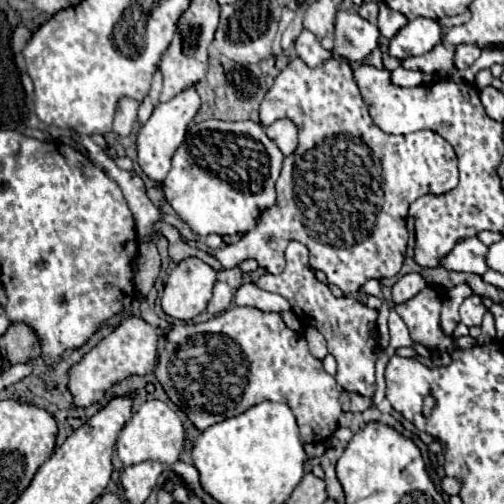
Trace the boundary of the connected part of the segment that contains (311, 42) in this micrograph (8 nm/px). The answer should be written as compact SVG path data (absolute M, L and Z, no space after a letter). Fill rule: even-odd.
M303 30L297 40L295 40L295 48L299 58L309 64L309 66L319 66L323 60L327 60L331 56L331 52L327 52L321 42L317 40L317 36L313 36L313 32Z

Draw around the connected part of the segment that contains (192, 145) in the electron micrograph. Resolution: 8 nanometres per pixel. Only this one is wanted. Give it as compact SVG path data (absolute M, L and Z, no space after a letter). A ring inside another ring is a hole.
M207 120L205 132L189 132L187 144L175 152L163 192L195 234L245 234L257 226L261 212L275 204L275 182L283 160L283 152L267 138L263 124Z

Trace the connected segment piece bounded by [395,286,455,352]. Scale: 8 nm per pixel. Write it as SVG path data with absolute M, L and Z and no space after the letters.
M433 288L421 290L415 298L407 300L401 306L395 306L397 314L407 324L413 342L423 344L429 350L441 350L441 352L453 352L453 340L441 332L439 314L441 314L441 294Z

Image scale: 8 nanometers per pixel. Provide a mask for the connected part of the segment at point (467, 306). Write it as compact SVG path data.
M469 296L467 300L463 300L461 308L459 308L459 316L461 316L461 322L465 326L481 326L483 322L483 316L485 316L485 306L481 302L479 296Z

